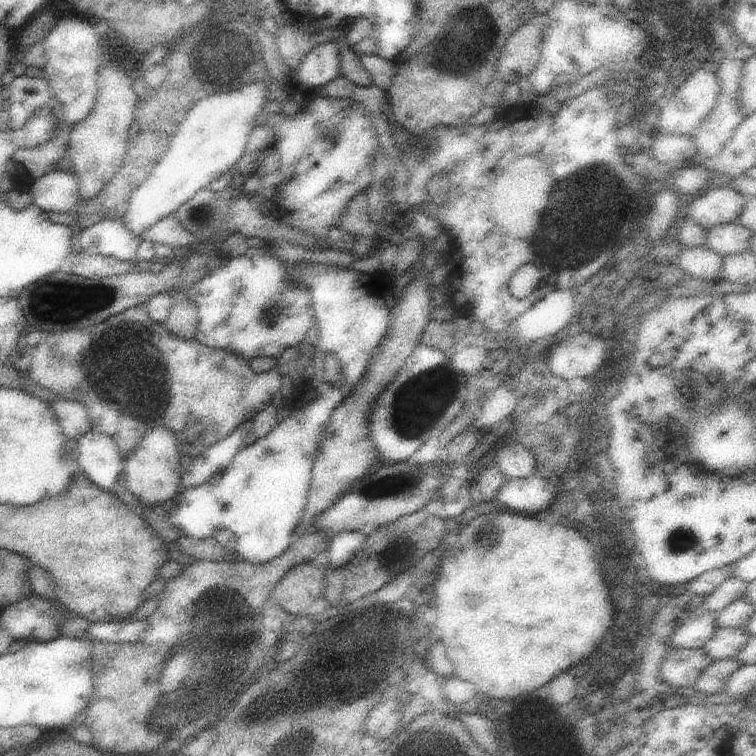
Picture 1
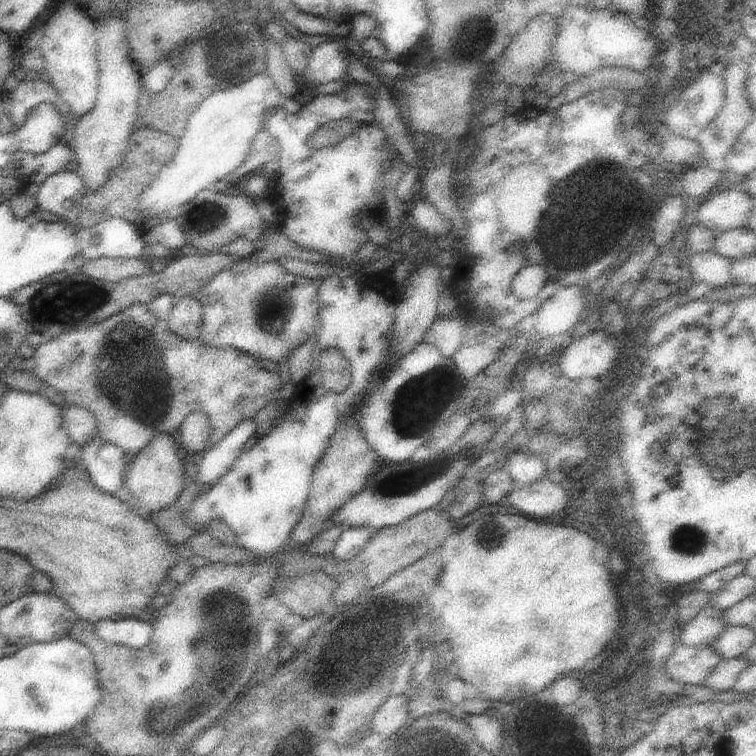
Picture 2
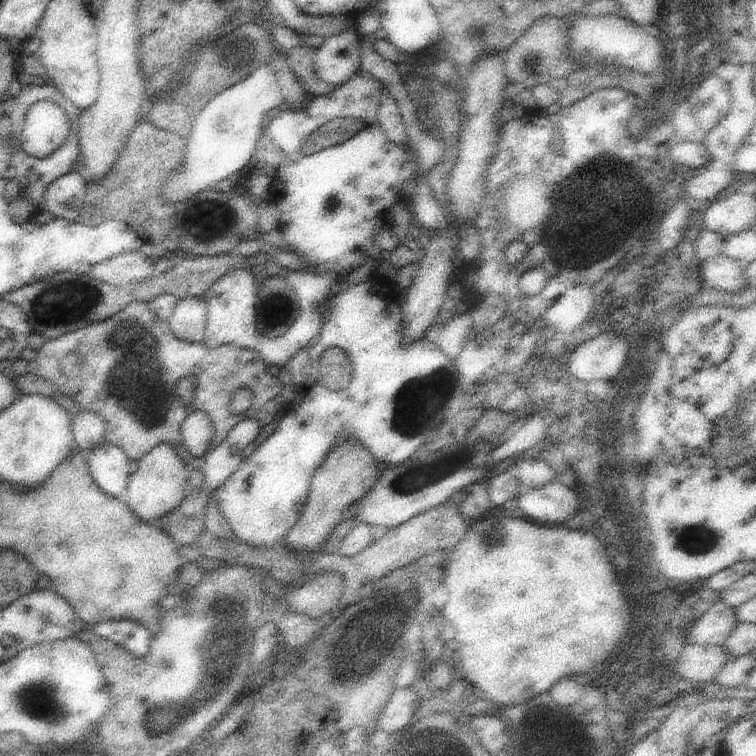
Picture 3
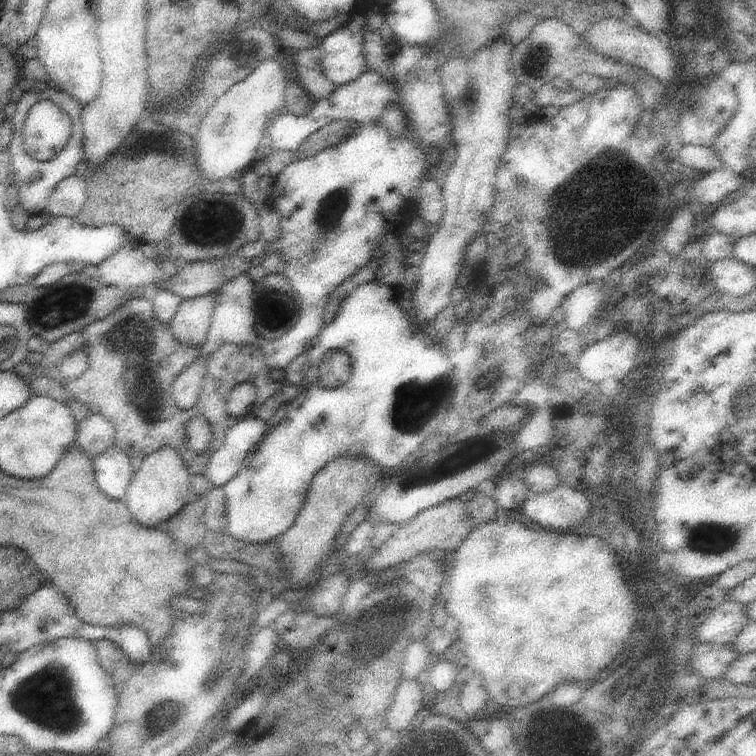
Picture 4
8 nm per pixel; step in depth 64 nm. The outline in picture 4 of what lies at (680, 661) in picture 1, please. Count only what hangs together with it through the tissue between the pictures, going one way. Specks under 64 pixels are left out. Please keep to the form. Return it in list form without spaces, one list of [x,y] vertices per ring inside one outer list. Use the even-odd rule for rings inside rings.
[[[695,644],[691,652],[691,666],[695,672],[699,672],[703,678],[717,678],[721,680],[731,662],[739,654],[733,646],[721,646],[721,644]]]

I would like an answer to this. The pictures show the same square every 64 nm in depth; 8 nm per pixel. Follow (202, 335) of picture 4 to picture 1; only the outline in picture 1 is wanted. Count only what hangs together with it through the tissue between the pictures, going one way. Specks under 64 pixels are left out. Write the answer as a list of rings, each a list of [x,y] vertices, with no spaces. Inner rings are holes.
[[[187,294],[175,298],[175,306],[169,310],[165,320],[165,328],[169,334],[181,340],[193,340],[199,330],[199,314],[195,304],[187,298]]]

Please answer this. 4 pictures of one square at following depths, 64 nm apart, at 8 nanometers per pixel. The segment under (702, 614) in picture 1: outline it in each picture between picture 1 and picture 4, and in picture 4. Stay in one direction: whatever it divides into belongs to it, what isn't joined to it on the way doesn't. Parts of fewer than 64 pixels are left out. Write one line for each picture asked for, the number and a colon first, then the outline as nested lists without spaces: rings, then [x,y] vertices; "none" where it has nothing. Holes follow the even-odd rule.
2: [[[709,604],[707,608],[699,610],[699,614],[691,622],[683,626],[681,644],[697,648],[713,646],[719,640],[719,636],[725,632],[725,628],[727,628],[725,610],[717,610],[715,606]]]
3: [[[717,602],[689,630],[687,644],[689,646],[693,646],[693,644],[723,646],[737,624],[739,624],[739,618],[735,616],[735,608],[729,606],[729,604]]]
4: [[[725,600],[717,608],[709,612],[709,616],[699,624],[699,630],[695,632],[697,644],[721,644],[731,646],[737,638],[737,634],[751,624],[751,620],[745,614],[745,604],[729,602]]]

